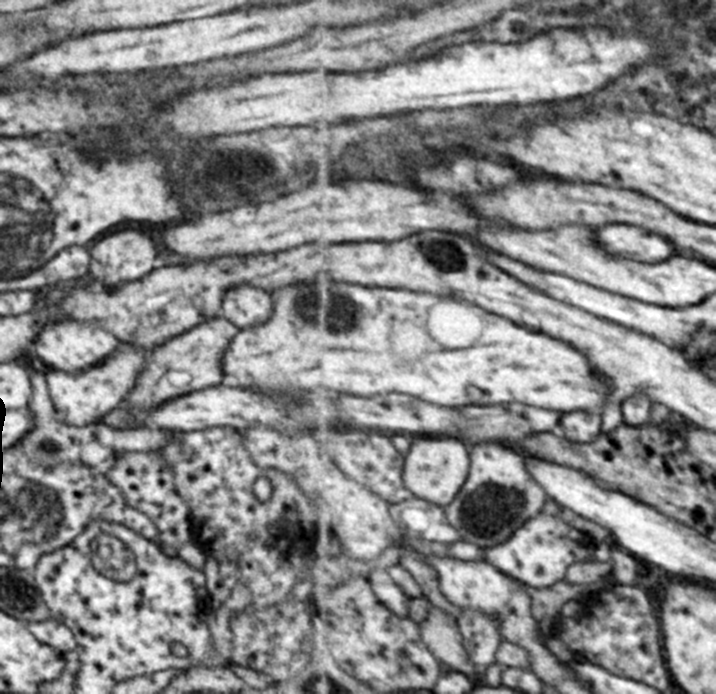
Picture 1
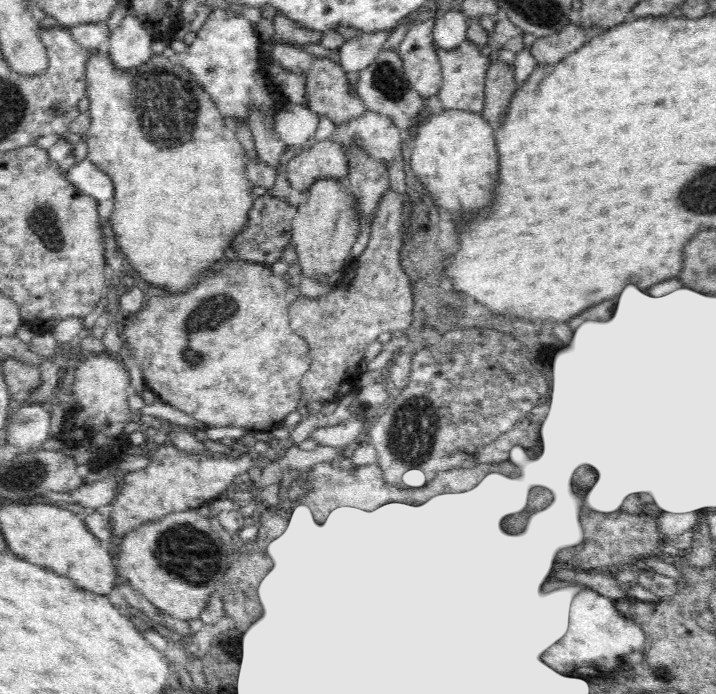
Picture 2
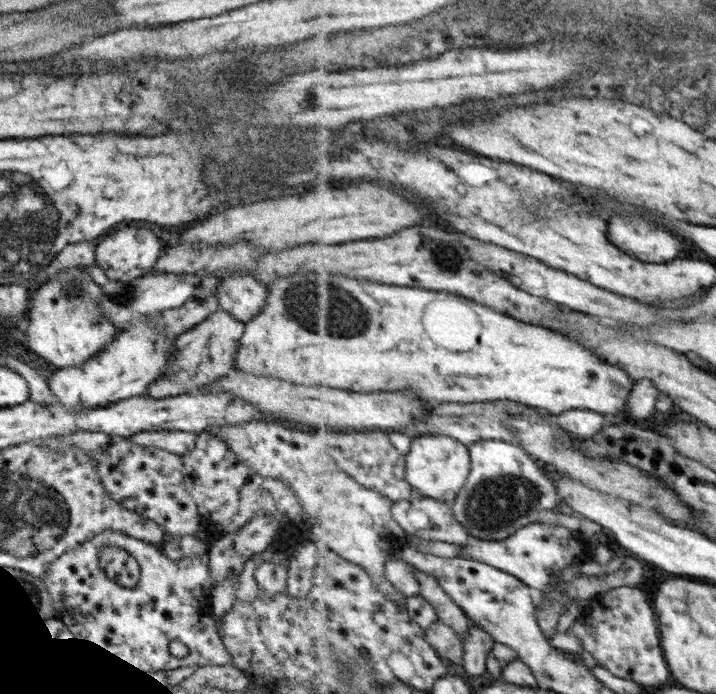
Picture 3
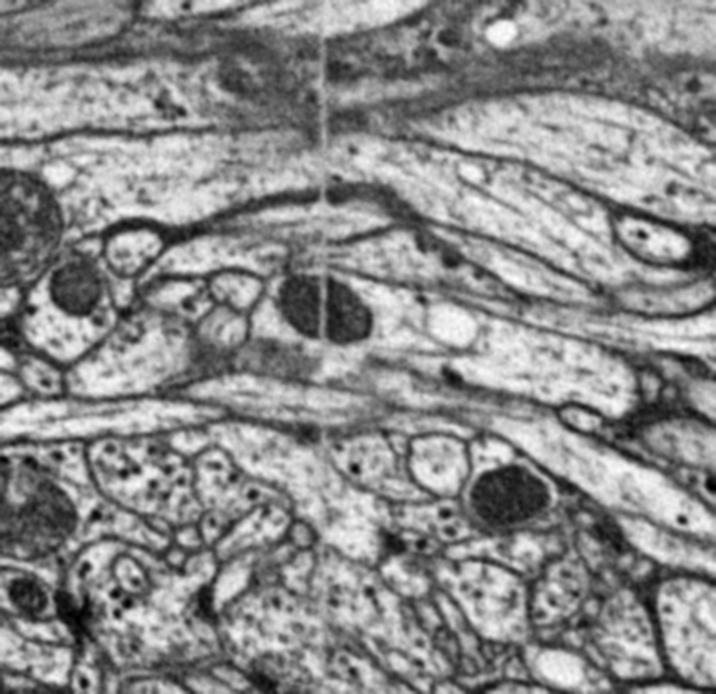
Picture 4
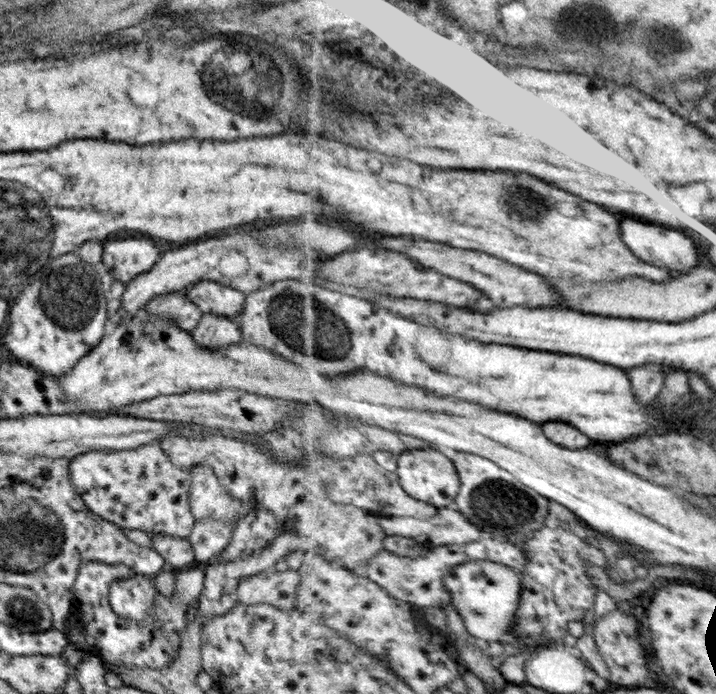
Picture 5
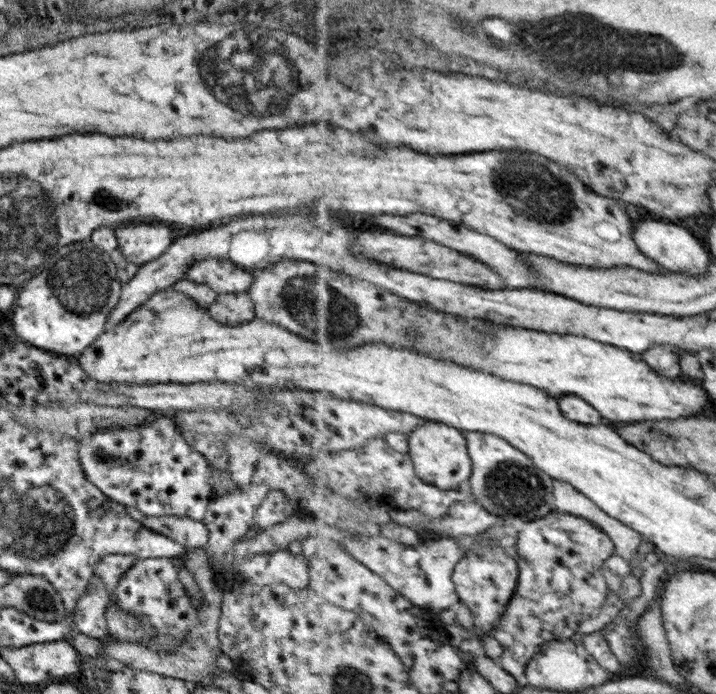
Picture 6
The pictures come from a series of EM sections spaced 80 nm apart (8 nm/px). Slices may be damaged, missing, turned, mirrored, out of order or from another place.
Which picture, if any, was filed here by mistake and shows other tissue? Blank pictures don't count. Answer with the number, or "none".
2

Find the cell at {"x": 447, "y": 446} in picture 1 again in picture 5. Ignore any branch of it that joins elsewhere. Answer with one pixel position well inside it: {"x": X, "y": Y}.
{"x": 429, "y": 474}

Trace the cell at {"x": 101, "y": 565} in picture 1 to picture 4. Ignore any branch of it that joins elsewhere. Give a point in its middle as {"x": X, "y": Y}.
{"x": 131, "y": 578}

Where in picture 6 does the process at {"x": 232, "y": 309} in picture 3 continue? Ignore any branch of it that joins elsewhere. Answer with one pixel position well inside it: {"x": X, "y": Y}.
{"x": 225, "y": 277}

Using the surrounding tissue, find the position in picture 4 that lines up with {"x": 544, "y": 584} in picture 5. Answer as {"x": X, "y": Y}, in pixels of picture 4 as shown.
{"x": 547, "y": 579}

